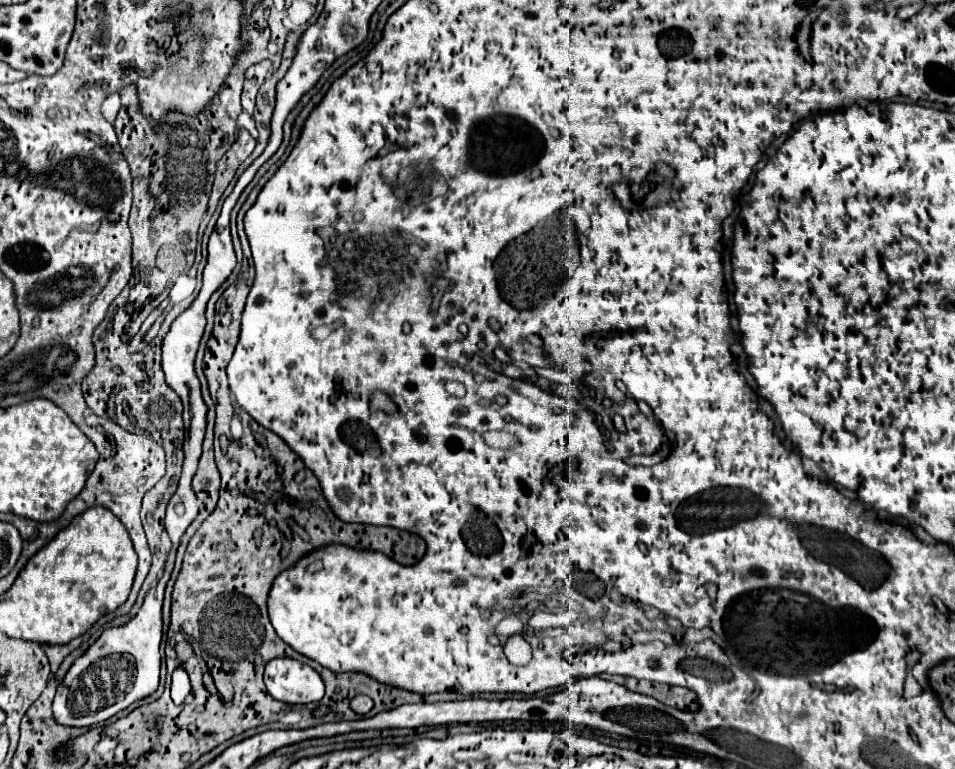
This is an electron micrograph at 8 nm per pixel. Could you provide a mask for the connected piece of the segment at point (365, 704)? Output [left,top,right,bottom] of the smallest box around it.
[350,696,374,714]

